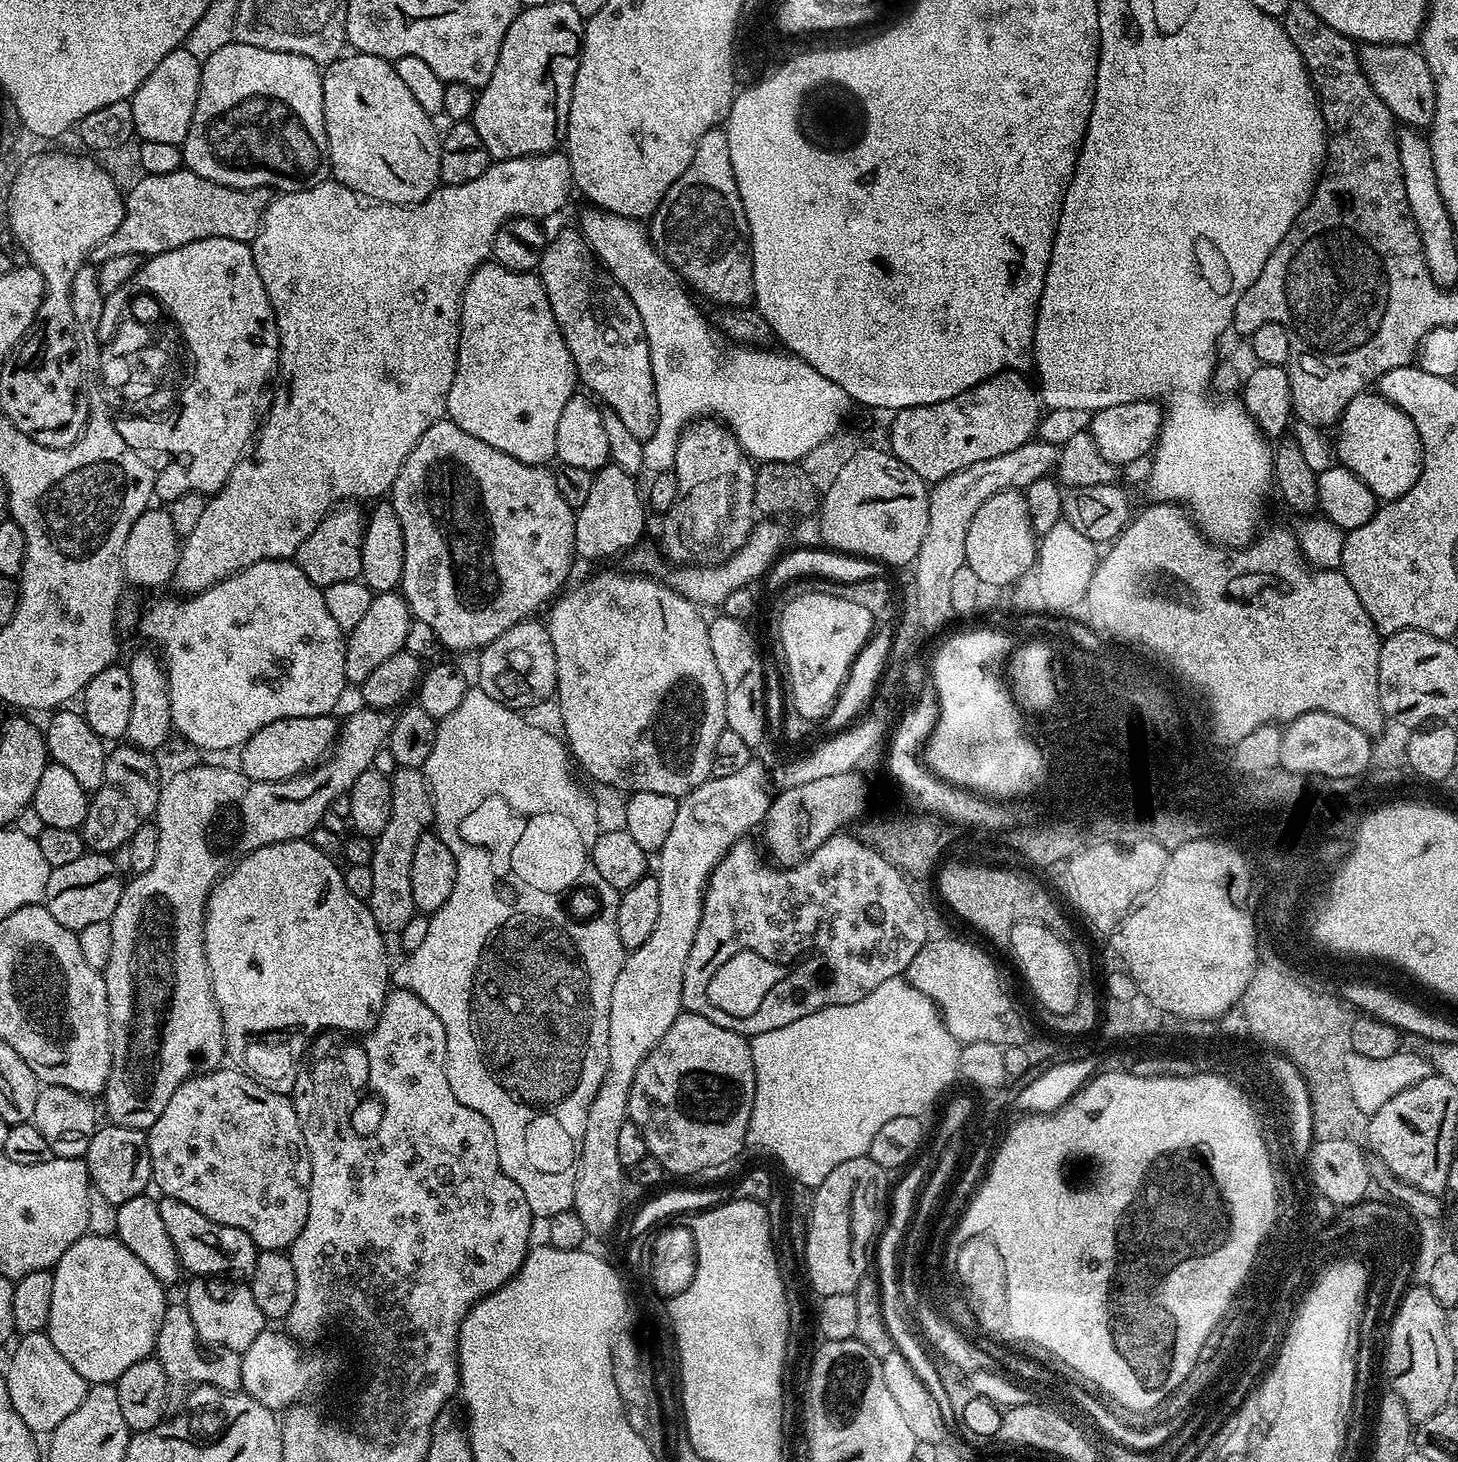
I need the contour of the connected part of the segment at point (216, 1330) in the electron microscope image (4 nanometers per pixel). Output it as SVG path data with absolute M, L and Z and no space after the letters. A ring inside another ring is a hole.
M224 1274L193 1275L191 1279L186 1303L190 1310L190 1318L194 1318L194 1330L198 1330L200 1337L214 1346L226 1346L226 1350L243 1354L250 1346L250 1342L254 1342L258 1334L266 1331L264 1315L262 1310L258 1310L258 1302L254 1302L251 1287L239 1279L229 1278Z

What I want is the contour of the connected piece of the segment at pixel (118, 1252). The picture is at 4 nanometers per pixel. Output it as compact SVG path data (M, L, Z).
M85 1234L62 1254L52 1277L54 1299L46 1334L89 1385L111 1384L134 1362L155 1353L158 1330L170 1300L164 1297L165 1285L130 1254L121 1240Z

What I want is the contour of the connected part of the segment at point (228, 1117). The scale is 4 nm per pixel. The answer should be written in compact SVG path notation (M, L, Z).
M221 1066L214 1072L201 1072L192 1076L174 1090L170 1102L166 1102L166 1110L158 1114L158 1122L147 1129L148 1149L152 1163L152 1184L157 1188L160 1196L178 1198L178 1202L186 1202L186 1206L198 1210L198 1214L206 1214L210 1222L218 1222L222 1226L234 1226L246 1234L256 1243L257 1249L265 1252L279 1252L291 1249L294 1238L302 1234L302 1226L306 1226L306 1214L310 1210L310 1154L306 1150L306 1138L302 1138L302 1126L298 1122L298 1114L294 1110L288 1096L279 1096L276 1092L266 1090L260 1085L259 1079L253 1078L243 1070L232 1066Z

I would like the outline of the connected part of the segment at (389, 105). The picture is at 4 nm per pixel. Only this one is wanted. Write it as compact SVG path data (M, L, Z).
M341 55L323 69L324 129L328 139L328 168L331 179L357 192L361 198L382 204L417 204L441 183L440 141L433 117L418 106L409 88L398 78L395 67L377 56Z

